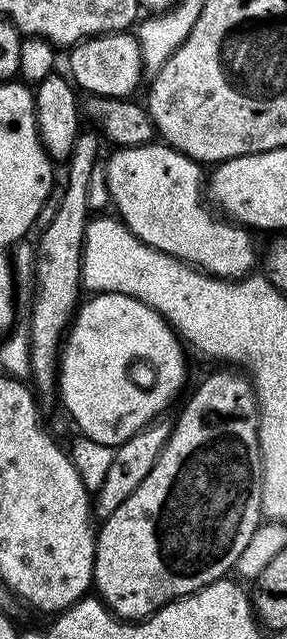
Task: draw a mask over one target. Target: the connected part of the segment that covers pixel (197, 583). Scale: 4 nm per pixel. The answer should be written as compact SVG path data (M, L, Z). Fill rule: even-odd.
M223 367L220 373L211 373L195 389L195 394L183 405L179 418L174 418L171 437L167 446L161 451L157 463L153 463L153 471L145 475L141 487L117 507L117 511L110 513L98 526L95 538L95 580L94 592L100 601L115 614L116 617L129 622L142 621L151 616L171 601L178 601L180 597L187 597L198 589L205 588L209 583L226 578L234 570L241 551L245 551L249 539L253 539L253 531L261 524L263 512L263 463L259 460L259 405L255 401L255 386L242 372L232 371Z

